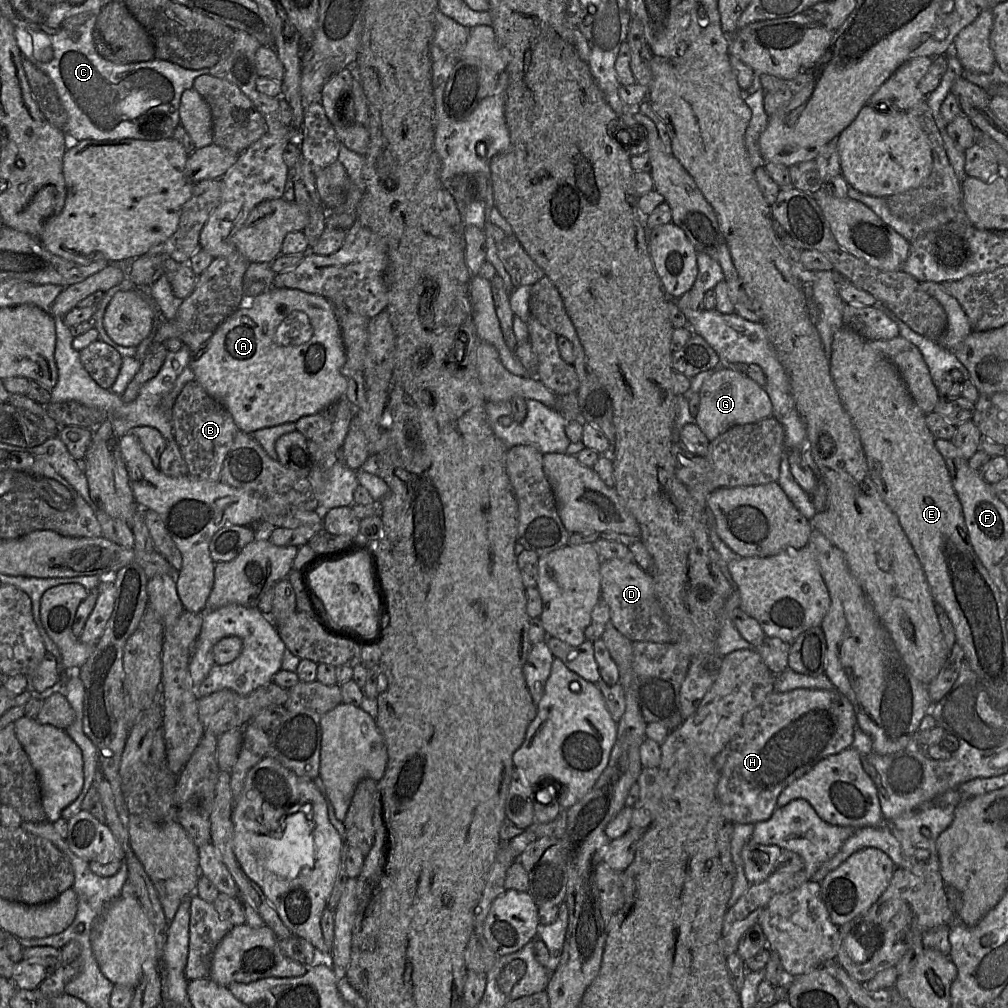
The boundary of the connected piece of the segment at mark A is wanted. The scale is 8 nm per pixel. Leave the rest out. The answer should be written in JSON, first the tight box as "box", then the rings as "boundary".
{"box":[189,288,347,434],"boundary":[[[271,288],[246,304],[247,308],[239,308],[228,317],[214,332],[208,342],[198,352],[191,354],[189,364],[189,367],[195,374],[195,381],[202,386],[209,396],[219,402],[231,414],[240,431],[253,434],[264,428],[271,428],[286,423],[296,423],[300,418],[319,413],[332,403],[344,398],[347,390],[347,380],[342,374],[342,368],[346,363],[346,352],[342,341],[337,311],[330,301],[321,296],[296,289]]]}

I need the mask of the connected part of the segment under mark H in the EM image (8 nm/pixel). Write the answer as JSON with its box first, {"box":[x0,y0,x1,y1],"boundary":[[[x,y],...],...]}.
{"box":[714,688,856,824],"boundary":[[[798,688],[788,692],[774,690],[760,705],[743,716],[735,736],[714,759],[719,771],[716,794],[724,816],[733,824],[755,824],[769,819],[777,808],[778,796],[789,784],[821,760],[852,747],[856,723],[852,703],[837,689]]]}

